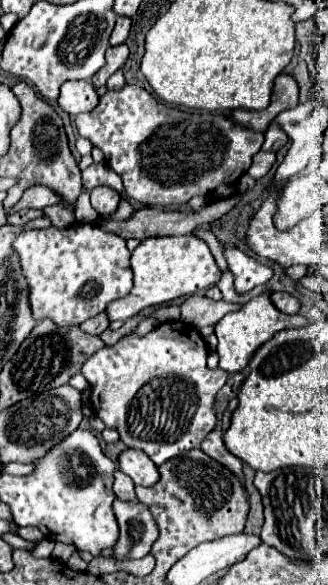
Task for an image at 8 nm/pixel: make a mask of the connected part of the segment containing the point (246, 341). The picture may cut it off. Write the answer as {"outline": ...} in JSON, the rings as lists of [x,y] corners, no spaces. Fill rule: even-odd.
{"outline":[[[268,294],[256,296],[250,302],[246,302],[238,312],[230,312],[226,314],[218,324],[216,324],[216,336],[218,336],[218,356],[220,356],[220,368],[226,370],[228,374],[236,374],[242,372],[252,356],[256,354],[256,350],[268,342],[276,332],[286,330],[286,328],[302,328],[308,326],[308,318],[306,316],[290,316],[290,314],[282,314],[280,310],[276,310],[270,304]]]}

